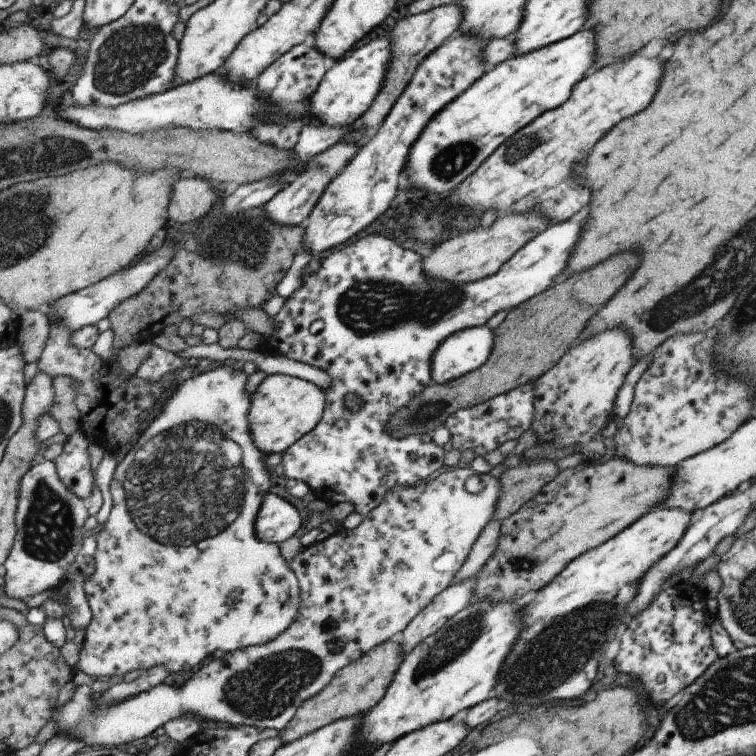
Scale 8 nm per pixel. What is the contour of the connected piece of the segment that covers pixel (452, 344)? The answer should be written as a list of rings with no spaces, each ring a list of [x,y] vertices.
[[[471,327],[451,335],[434,354],[434,384],[444,385],[483,367],[497,344],[495,329]]]

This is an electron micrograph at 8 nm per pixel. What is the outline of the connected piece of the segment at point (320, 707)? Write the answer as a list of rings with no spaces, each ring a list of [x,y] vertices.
[[[395,638],[381,643],[373,651],[363,655],[361,659],[342,668],[317,696],[301,703],[295,718],[283,730],[283,745],[317,732],[332,722],[367,714],[374,706],[382,702],[404,658],[405,649],[401,646],[400,638]]]

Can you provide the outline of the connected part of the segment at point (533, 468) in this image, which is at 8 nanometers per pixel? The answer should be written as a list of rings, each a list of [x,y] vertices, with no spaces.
[[[535,460],[529,466],[521,465],[513,470],[507,468],[498,479],[502,484],[501,498],[496,504],[494,520],[503,522],[533,500],[546,484],[558,474],[555,461]]]

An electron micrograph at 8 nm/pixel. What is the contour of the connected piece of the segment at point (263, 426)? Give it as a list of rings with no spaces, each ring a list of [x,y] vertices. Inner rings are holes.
[[[267,375],[252,395],[250,424],[255,444],[265,454],[284,453],[322,422],[327,401],[324,390],[299,377]]]

